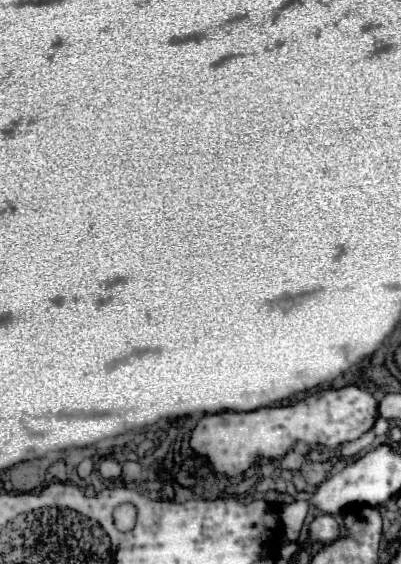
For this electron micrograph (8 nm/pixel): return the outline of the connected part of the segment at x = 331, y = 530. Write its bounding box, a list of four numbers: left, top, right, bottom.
[300,514,340,548]

